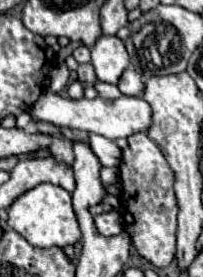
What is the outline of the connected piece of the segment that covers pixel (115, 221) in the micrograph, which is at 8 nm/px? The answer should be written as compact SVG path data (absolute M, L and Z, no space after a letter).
M107 212L107 214L99 214L95 216L95 226L99 230L99 234L105 236L117 236L123 232L123 218L119 212Z

